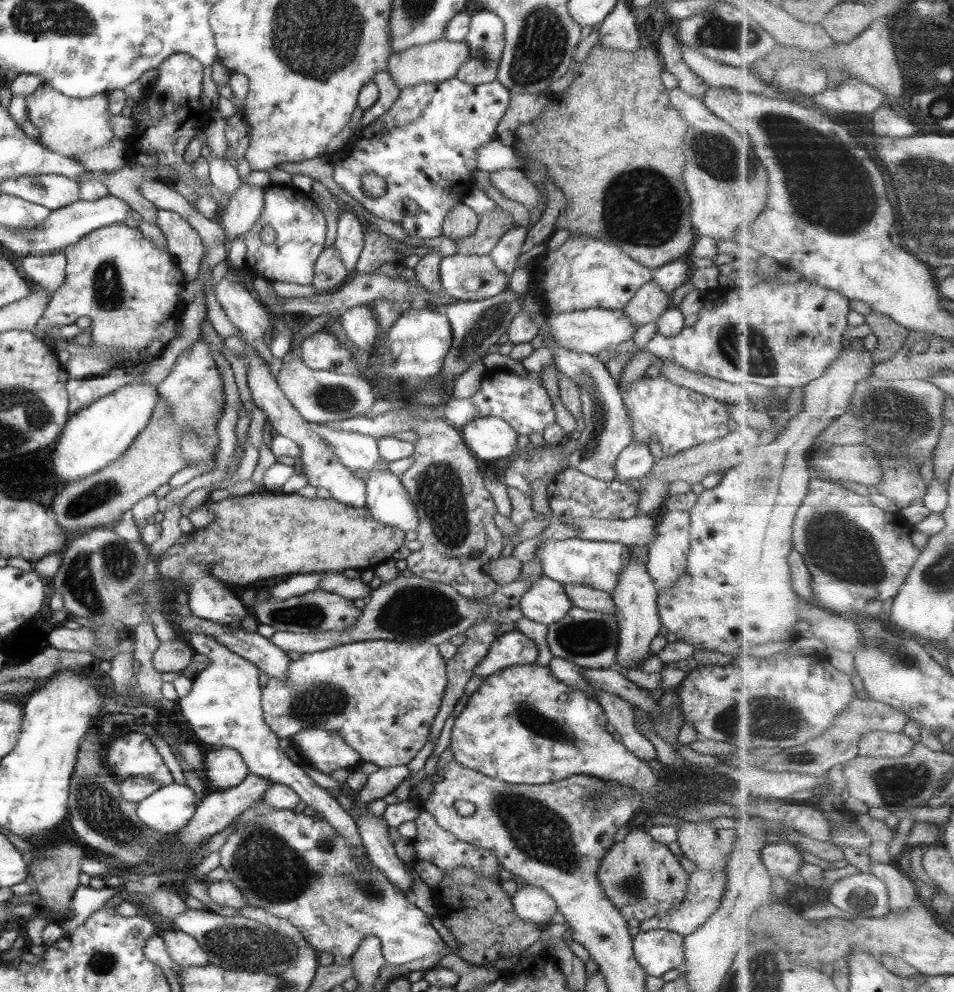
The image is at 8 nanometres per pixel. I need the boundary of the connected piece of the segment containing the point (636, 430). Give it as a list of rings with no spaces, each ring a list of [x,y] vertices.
[[[645,374],[622,388],[621,392],[629,412],[632,440],[644,444],[650,440],[660,442],[665,456],[674,456],[699,444],[724,438],[733,432],[727,403],[688,390],[664,375],[652,378]]]

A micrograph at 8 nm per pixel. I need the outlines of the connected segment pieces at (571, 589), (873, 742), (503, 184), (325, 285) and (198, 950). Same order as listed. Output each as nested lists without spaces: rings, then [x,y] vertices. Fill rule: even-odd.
[[[566,584],[563,588],[574,607],[600,614],[615,613],[611,594],[580,584]]]
[[[874,730],[863,735],[860,755],[898,758],[908,754],[913,747],[910,736],[904,732]]]
[[[505,169],[490,172],[490,184],[508,199],[523,204],[529,211],[543,202],[542,192],[521,169]]]
[[[334,246],[325,248],[315,264],[315,275],[311,284],[317,294],[331,293],[350,280],[350,274]]]
[[[167,926],[160,929],[160,936],[164,939],[173,961],[181,967],[210,964],[208,953],[189,934]]]

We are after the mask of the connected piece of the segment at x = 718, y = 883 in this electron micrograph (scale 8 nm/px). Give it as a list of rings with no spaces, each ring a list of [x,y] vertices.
[[[702,869],[696,870],[689,874],[689,881],[687,882],[687,897],[683,903],[668,912],[657,914],[652,918],[648,918],[640,922],[639,928],[642,932],[648,932],[654,928],[660,930],[667,930],[677,932],[682,936],[691,935],[697,928],[700,928],[711,916],[714,911],[720,906],[723,892],[725,891],[725,869],[718,869],[718,871],[704,871]]]

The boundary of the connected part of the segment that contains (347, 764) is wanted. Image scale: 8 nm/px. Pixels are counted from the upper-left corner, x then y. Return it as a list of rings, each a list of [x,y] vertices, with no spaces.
[[[304,728],[290,739],[291,746],[297,748],[306,762],[321,773],[330,775],[338,768],[350,769],[361,760],[360,754],[338,732]]]

